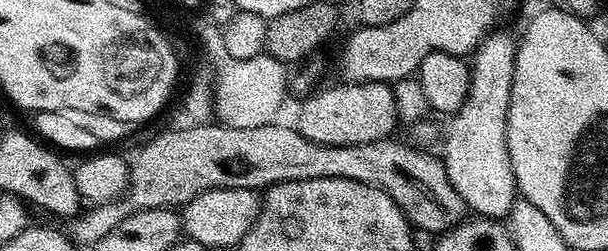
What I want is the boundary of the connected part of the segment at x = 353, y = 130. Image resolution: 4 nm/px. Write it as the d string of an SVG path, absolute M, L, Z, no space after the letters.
M345 81L344 86L332 86L329 90L323 90L323 88L317 89L311 96L305 97L304 102L300 106L300 111L296 114L294 119L294 125L297 130L300 131L302 136L306 136L310 140L314 140L318 144L326 144L327 146L357 146L358 144L370 144L374 140L382 140L389 137L393 133L392 129L398 126L398 119L396 116L396 105L394 104L394 92L392 86L386 82L349 82Z

